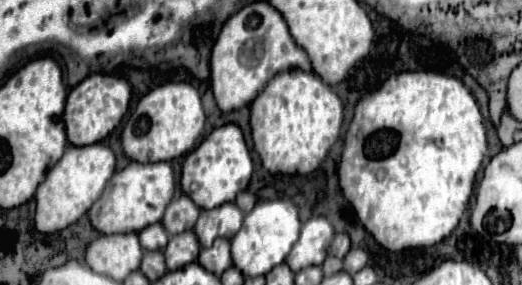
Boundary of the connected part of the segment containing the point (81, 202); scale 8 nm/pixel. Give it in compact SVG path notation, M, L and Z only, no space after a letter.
M91 144L85 148L67 146L63 158L47 172L45 180L39 184L35 192L37 212L35 212L35 228L43 234L51 234L67 228L77 222L91 206L97 202L115 172L115 154L105 144Z

